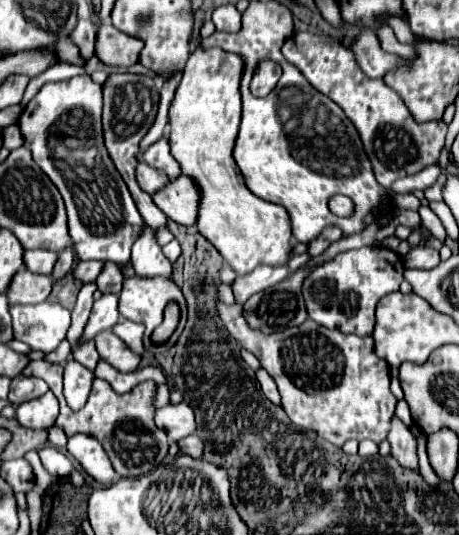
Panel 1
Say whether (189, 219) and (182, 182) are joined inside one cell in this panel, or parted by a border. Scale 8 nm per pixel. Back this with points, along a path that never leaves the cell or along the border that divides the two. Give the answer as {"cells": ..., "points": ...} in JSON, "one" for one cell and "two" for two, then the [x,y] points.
{"cells":"one","points":[[184,201]]}

